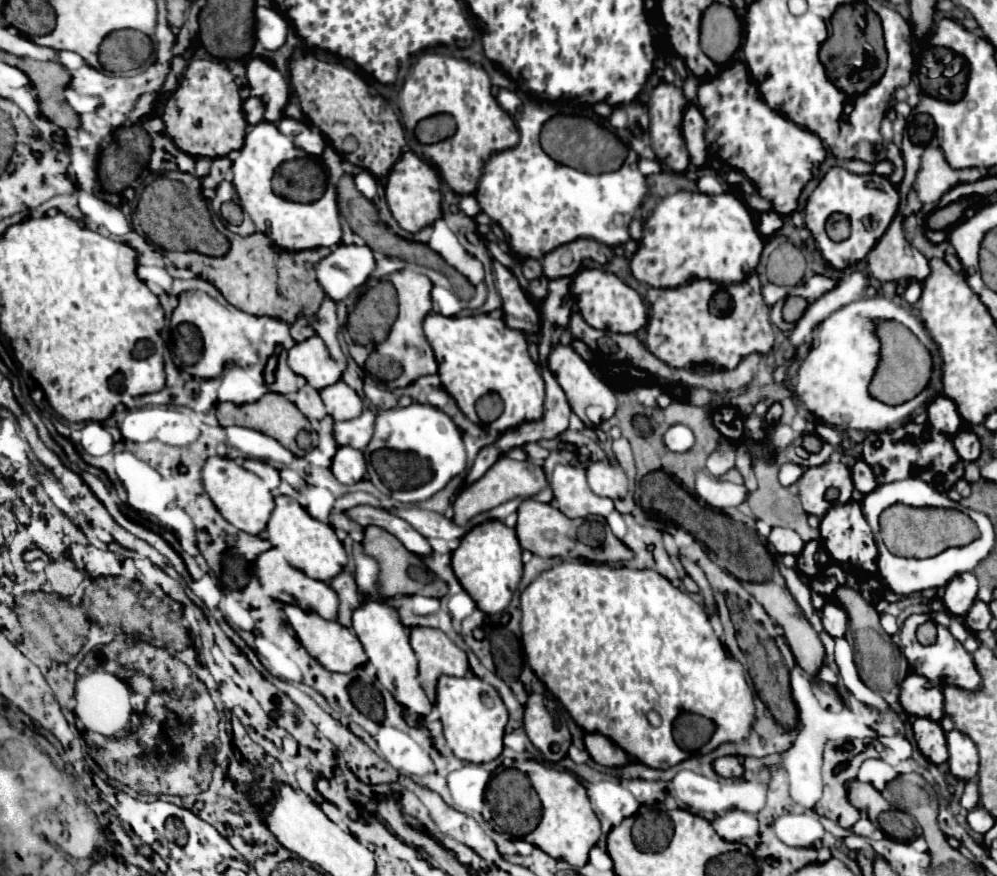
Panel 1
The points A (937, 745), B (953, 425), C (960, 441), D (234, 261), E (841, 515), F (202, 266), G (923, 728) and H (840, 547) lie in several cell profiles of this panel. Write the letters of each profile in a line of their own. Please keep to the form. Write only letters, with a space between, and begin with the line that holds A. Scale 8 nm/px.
A G
B
C
D F
E H

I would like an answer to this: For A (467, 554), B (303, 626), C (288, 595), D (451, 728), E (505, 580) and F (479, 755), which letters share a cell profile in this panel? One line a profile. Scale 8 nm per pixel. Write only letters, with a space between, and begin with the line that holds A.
A E
B
C
D F

